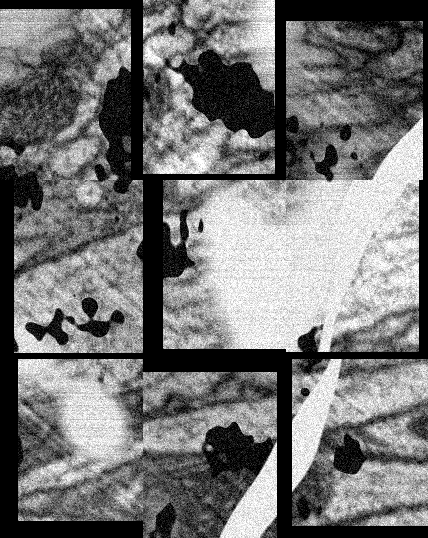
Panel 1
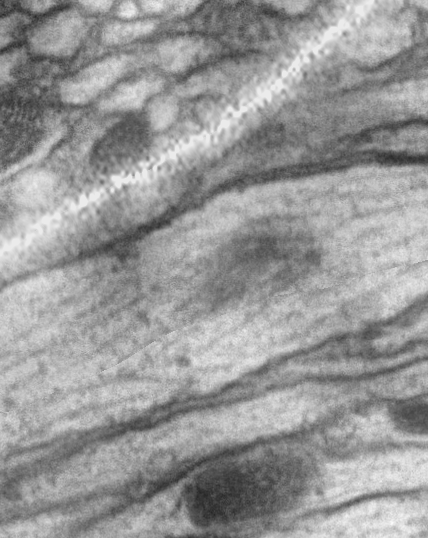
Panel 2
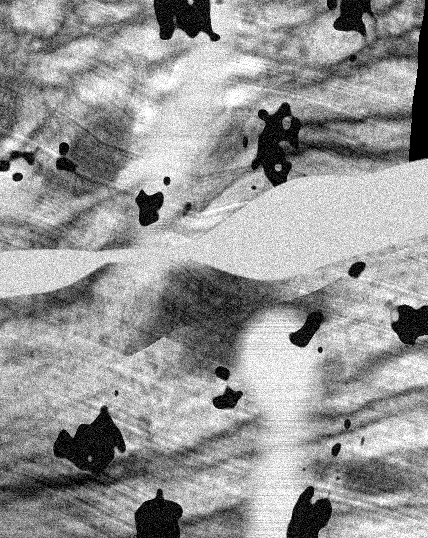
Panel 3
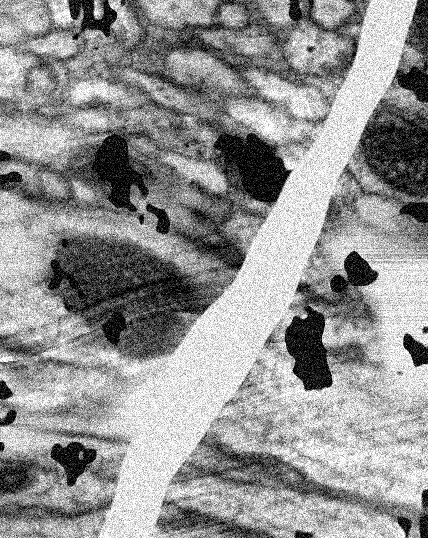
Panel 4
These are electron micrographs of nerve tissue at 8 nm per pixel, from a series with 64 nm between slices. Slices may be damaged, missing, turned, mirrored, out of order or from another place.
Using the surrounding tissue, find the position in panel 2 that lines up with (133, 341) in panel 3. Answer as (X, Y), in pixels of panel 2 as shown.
(168, 288)

